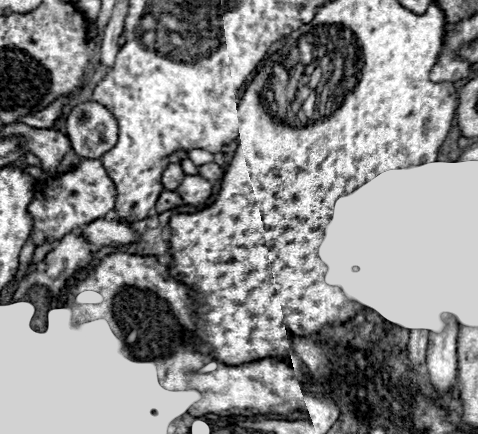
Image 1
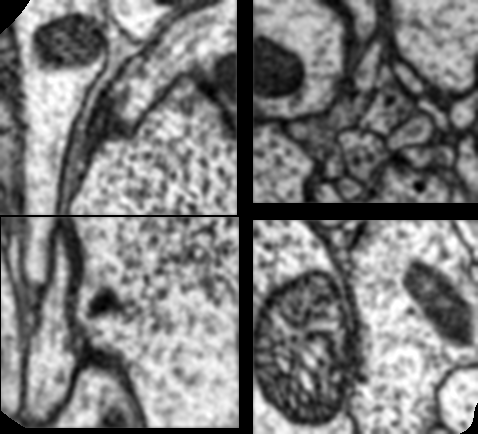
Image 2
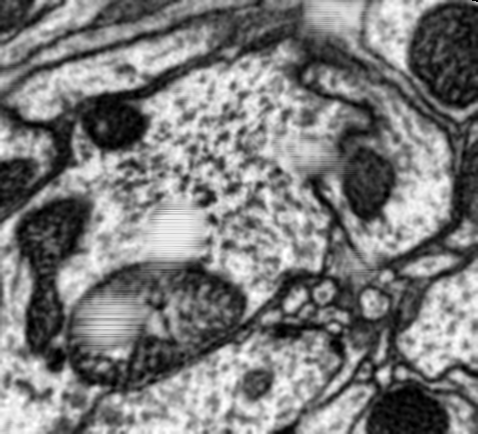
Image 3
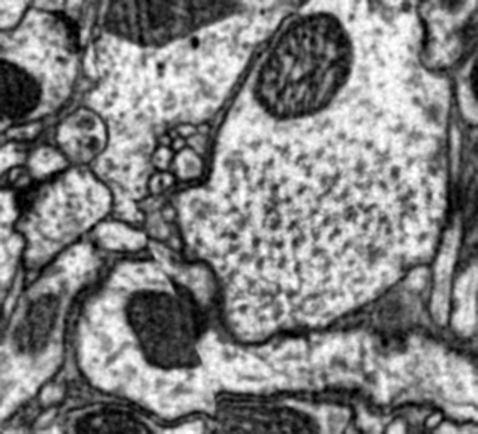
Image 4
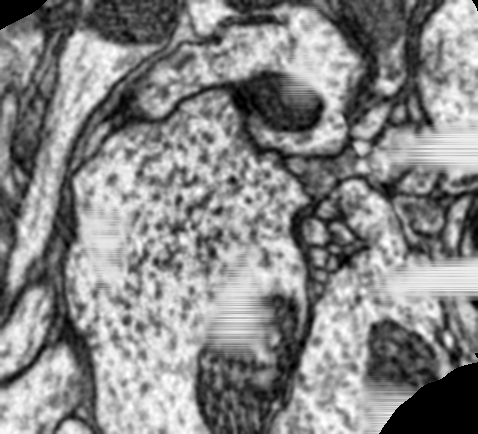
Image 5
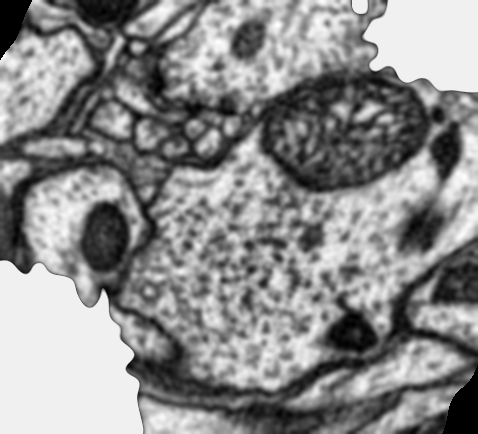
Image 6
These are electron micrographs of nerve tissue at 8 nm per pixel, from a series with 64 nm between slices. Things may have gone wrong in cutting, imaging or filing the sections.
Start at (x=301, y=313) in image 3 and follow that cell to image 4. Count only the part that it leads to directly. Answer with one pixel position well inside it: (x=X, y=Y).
(x=163, y=157)

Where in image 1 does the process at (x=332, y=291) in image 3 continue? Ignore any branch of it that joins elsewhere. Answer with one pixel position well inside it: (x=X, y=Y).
(x=167, y=199)

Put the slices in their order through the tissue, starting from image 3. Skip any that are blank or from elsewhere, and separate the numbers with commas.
3, 6, 2, 5, 1, 4

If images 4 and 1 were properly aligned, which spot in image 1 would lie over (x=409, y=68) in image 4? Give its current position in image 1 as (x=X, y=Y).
(x=418, y=82)

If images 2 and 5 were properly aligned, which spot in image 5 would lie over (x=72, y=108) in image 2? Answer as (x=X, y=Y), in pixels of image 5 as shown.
(x=120, y=73)

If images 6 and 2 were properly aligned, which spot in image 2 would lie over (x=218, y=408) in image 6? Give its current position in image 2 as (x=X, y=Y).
(x=74, y=138)

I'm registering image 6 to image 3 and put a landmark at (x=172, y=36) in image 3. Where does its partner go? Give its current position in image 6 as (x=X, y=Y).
(x=283, y=428)

